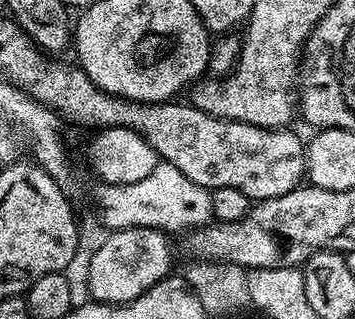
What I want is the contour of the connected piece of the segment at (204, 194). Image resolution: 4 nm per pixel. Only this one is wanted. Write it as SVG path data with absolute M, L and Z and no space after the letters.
M161 161L147 177L128 185L100 184L97 205L106 230L159 228L169 233L194 230L212 222L212 192L197 185L170 163Z

